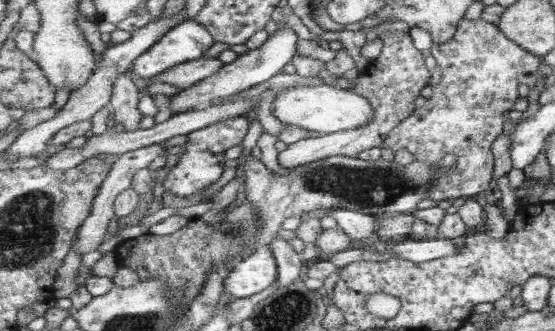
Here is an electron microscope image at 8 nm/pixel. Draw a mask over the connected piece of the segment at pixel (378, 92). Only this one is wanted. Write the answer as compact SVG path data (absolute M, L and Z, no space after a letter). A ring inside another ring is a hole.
M393 31L385 33L381 38L383 47L376 59L369 62L369 66L362 68L355 79L353 89L361 96L366 96L375 109L374 119L362 128L329 134L315 139L305 139L281 151L277 157L278 164L286 169L299 168L304 164L311 164L330 156L358 157L363 151L381 147L407 117L410 117L415 108L415 100L421 96L421 90L432 82L432 72L425 66L427 52L417 50L409 33Z

